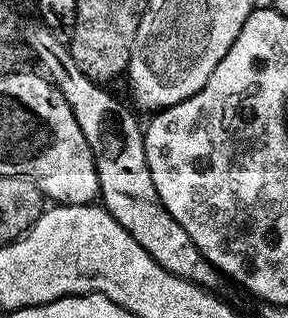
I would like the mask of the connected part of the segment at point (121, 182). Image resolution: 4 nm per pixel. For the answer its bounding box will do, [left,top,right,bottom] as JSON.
[23,18,222,291]

